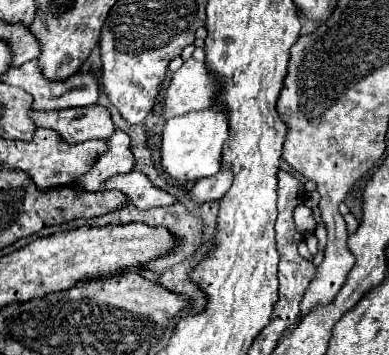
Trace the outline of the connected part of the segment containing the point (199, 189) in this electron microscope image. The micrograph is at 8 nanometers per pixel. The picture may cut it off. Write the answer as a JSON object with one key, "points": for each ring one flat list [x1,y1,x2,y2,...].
{"points":[[222,169,216,173,216,177,204,177,204,179,196,181,196,185,190,189,190,197,196,203,218,201,220,197,224,197,224,193,230,189,230,185,232,185,232,175]]}

